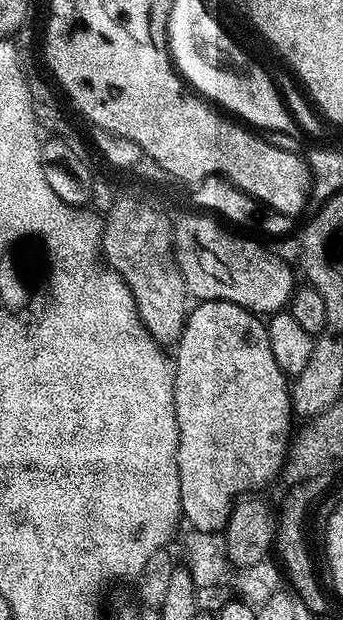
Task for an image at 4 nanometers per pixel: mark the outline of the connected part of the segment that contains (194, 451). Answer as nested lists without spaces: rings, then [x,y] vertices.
[[[214,299],[198,302],[185,319],[185,328],[175,350],[173,388],[175,417],[179,425],[177,460],[181,513],[192,530],[221,533],[238,500],[267,486],[276,475],[278,478],[282,474],[291,443],[289,422],[295,419],[291,387],[279,365],[275,365],[268,326],[252,311],[234,303]]]

